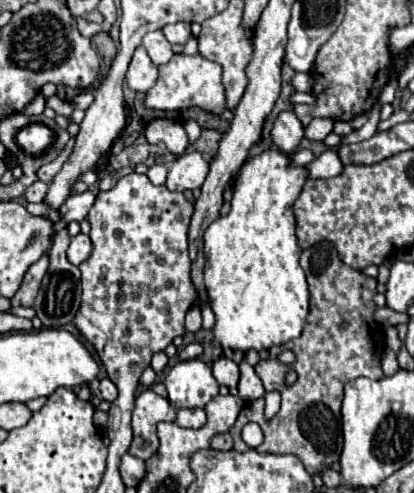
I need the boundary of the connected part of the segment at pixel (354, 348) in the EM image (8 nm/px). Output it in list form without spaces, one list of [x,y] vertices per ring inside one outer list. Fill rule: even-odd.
[[[316,243],[310,249],[302,251],[300,257],[300,267],[306,273],[308,285],[310,285],[310,313],[304,325],[304,331],[298,339],[288,341],[286,345],[276,345],[272,349],[268,349],[268,359],[260,359],[260,363],[254,367],[258,377],[264,383],[266,391],[278,391],[282,395],[282,407],[278,411],[278,415],[272,421],[264,421],[262,411],[264,411],[264,397],[246,403],[246,407],[240,411],[236,423],[230,429],[230,435],[234,439],[234,449],[236,451],[248,451],[250,447],[244,443],[242,439],[242,429],[246,423],[258,423],[262,427],[264,433],[264,441],[262,445],[256,447],[258,453],[292,453],[296,455],[306,471],[310,475],[322,471],[324,467],[336,463],[340,459],[340,451],[342,451],[342,421],[340,421],[340,405],[342,405],[342,391],[344,385],[356,377],[372,377],[372,379],[380,379],[384,377],[382,369],[380,369],[380,359],[384,353],[384,331],[382,327],[374,321],[374,333],[382,333],[382,349],[376,349],[376,343],[372,345],[372,311],[376,309],[376,305],[372,305],[372,297],[376,295],[376,279],[366,277],[362,271],[356,271],[348,265],[344,265],[338,259],[336,249],[332,247],[332,243]],[[346,321],[348,327],[340,329],[340,323]],[[284,349],[292,349],[296,353],[296,361],[292,365],[282,365],[276,355]],[[294,371],[298,375],[296,383],[288,385],[286,383],[286,375]]]

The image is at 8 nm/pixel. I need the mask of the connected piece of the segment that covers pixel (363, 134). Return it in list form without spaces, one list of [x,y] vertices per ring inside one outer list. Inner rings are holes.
[[[376,102],[372,109],[367,113],[367,121],[358,130],[353,130],[351,134],[344,136],[343,144],[357,143],[369,139],[376,132],[377,126],[380,122],[380,111],[382,105]]]

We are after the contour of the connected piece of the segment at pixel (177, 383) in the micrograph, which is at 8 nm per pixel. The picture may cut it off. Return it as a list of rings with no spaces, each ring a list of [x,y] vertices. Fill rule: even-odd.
[[[200,359],[176,363],[168,371],[164,385],[168,399],[176,407],[204,407],[218,395],[218,381],[212,377],[212,369]]]

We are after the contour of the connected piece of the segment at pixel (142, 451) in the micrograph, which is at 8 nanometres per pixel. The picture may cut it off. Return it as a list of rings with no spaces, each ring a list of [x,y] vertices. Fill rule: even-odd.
[[[152,389],[142,391],[136,397],[136,407],[132,413],[134,439],[128,453],[146,461],[158,449],[156,425],[160,421],[174,421],[174,419],[176,419],[176,409],[168,403],[168,399],[156,395]]]

